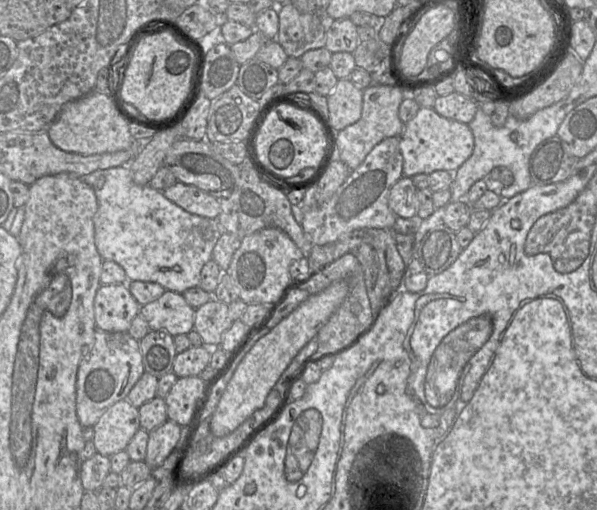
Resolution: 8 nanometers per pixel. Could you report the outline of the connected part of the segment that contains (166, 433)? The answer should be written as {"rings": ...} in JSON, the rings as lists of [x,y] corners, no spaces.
{"rings":[[[167,420],[149,433],[145,462],[151,468],[159,467],[176,449],[182,434],[182,427]]]}

